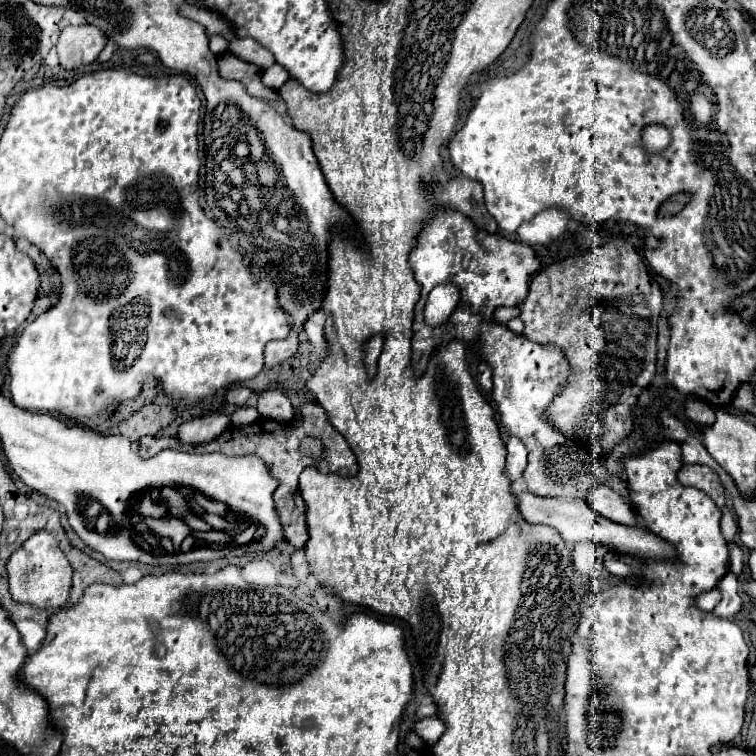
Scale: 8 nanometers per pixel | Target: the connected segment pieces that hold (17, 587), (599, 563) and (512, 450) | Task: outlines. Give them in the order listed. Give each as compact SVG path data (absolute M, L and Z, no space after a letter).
M33 533L9 559L7 563L9 571L9 589L15 601L19 603L29 603L39 609L49 609L49 607L63 607L69 599L69 589L71 589L71 575L73 569L59 549L55 537L51 533Z
M581 541L573 549L573 565L579 573L595 577L595 579L605 579L611 577L603 569L603 557L609 551L607 545L603 543L593 543L593 541Z
M509 437L509 441L507 441L507 467L505 467L507 479L511 483L515 483L517 479L521 479L525 467L527 467L527 449L525 449L525 445L517 437Z

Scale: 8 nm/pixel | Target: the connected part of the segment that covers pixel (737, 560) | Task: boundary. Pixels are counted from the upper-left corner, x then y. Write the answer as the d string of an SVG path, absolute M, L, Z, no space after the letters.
M729 545L729 571L739 575L743 569L743 551L737 545Z

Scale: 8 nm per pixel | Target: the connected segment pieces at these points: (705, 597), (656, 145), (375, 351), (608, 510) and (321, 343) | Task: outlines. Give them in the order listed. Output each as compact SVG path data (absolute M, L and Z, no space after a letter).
M715 587L715 589L699 595L699 597L697 597L697 605L699 605L699 609L703 609L703 611L713 611L715 605L719 603L719 599L721 599L721 591Z
M651 125L651 127L645 127L645 131L643 131L643 145L645 145L647 149L663 151L669 143L671 143L669 129L665 129L663 125Z
M373 335L367 343L365 343L365 357L363 357L363 363L367 367L367 375L373 377L377 373L377 359L381 355L381 349L383 349L383 335Z
M595 483L595 487L587 493L587 503L599 513L601 517L607 517L621 525L635 525L637 515L631 505L627 505L627 499L623 499L619 493L609 489L607 485Z
M315 313L307 319L305 323L305 335L307 339L313 343L313 347L319 349L327 349L327 341L325 341L325 333L323 333L323 325L325 325L325 317L321 313Z

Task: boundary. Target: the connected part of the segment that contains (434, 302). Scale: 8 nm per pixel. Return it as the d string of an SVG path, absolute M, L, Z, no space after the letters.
M441 283L433 287L425 305L425 323L431 327L441 327L449 321L451 313L459 303L459 287L455 283Z

